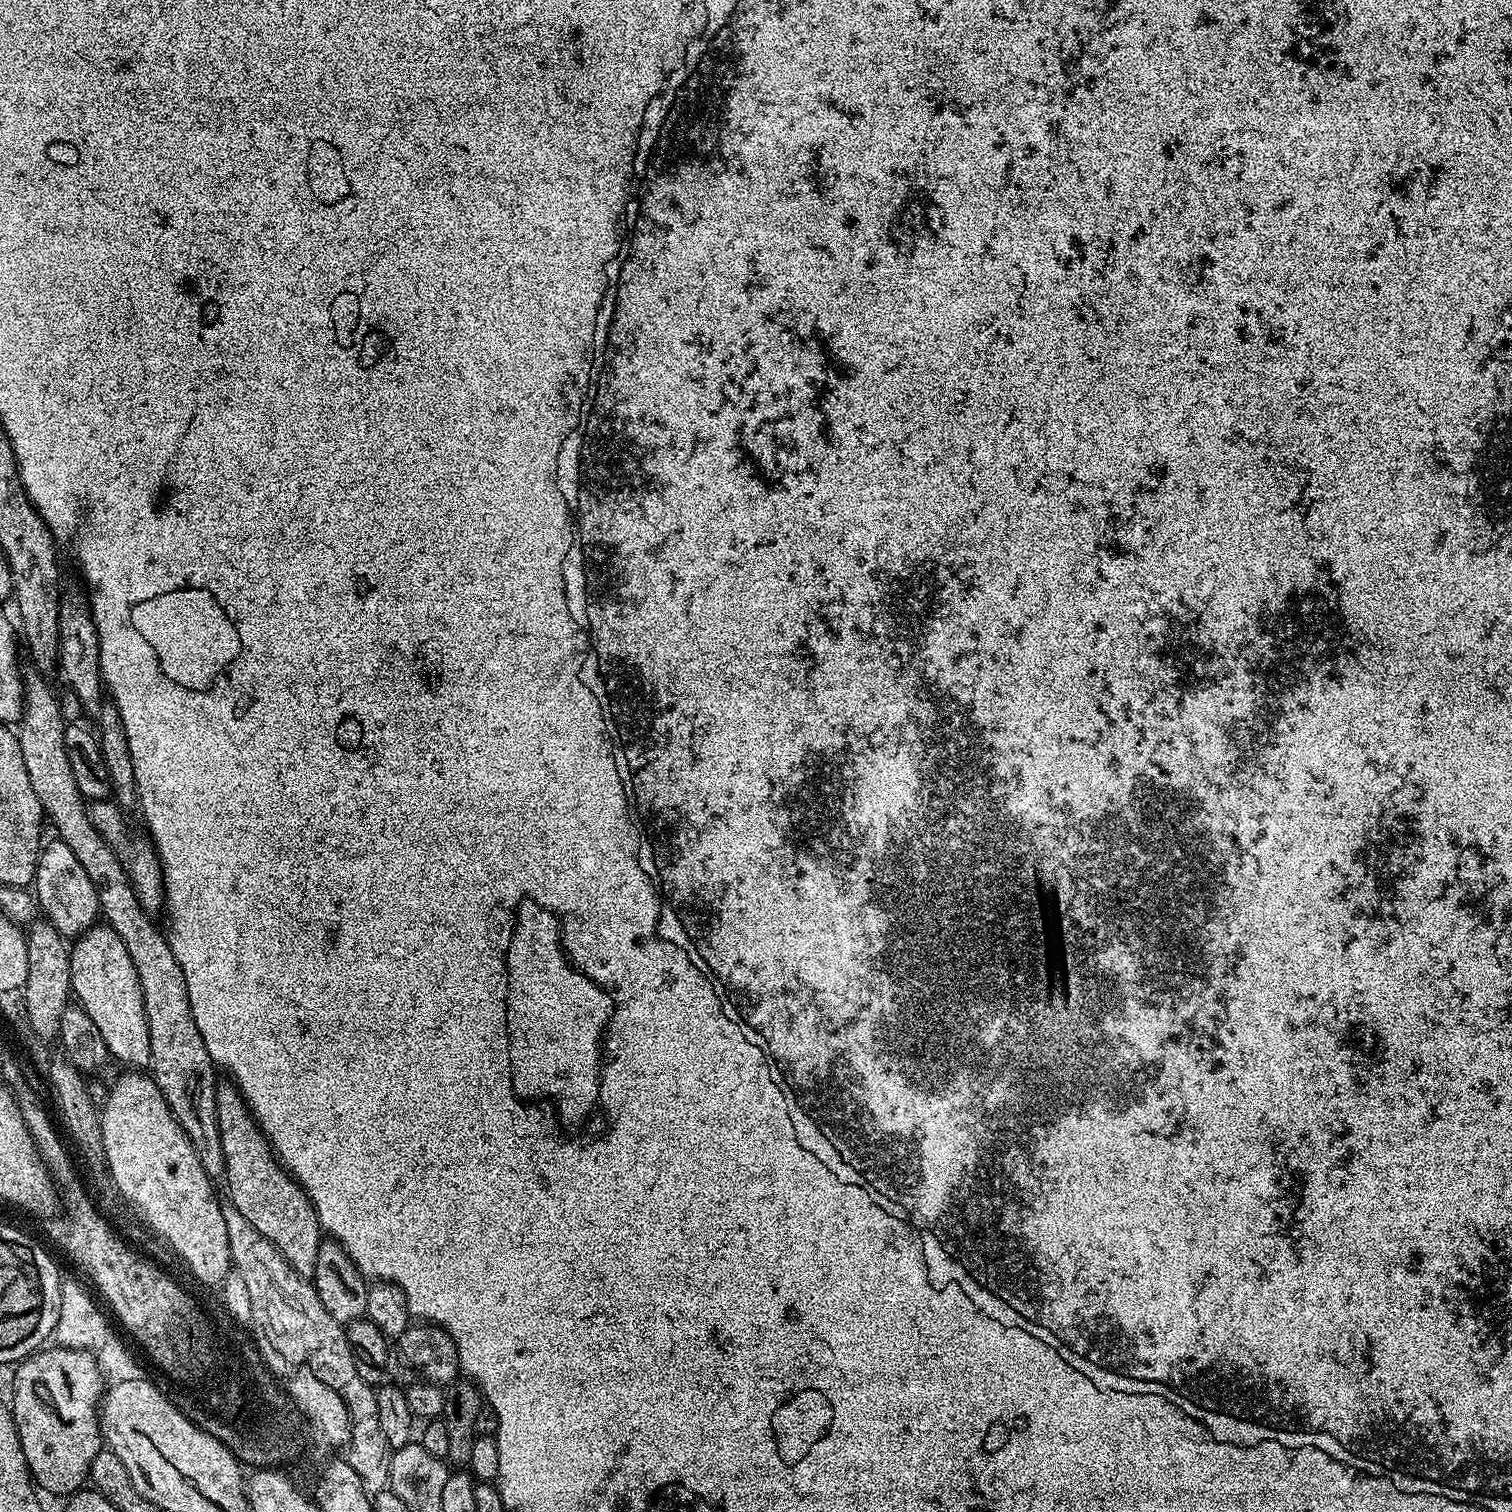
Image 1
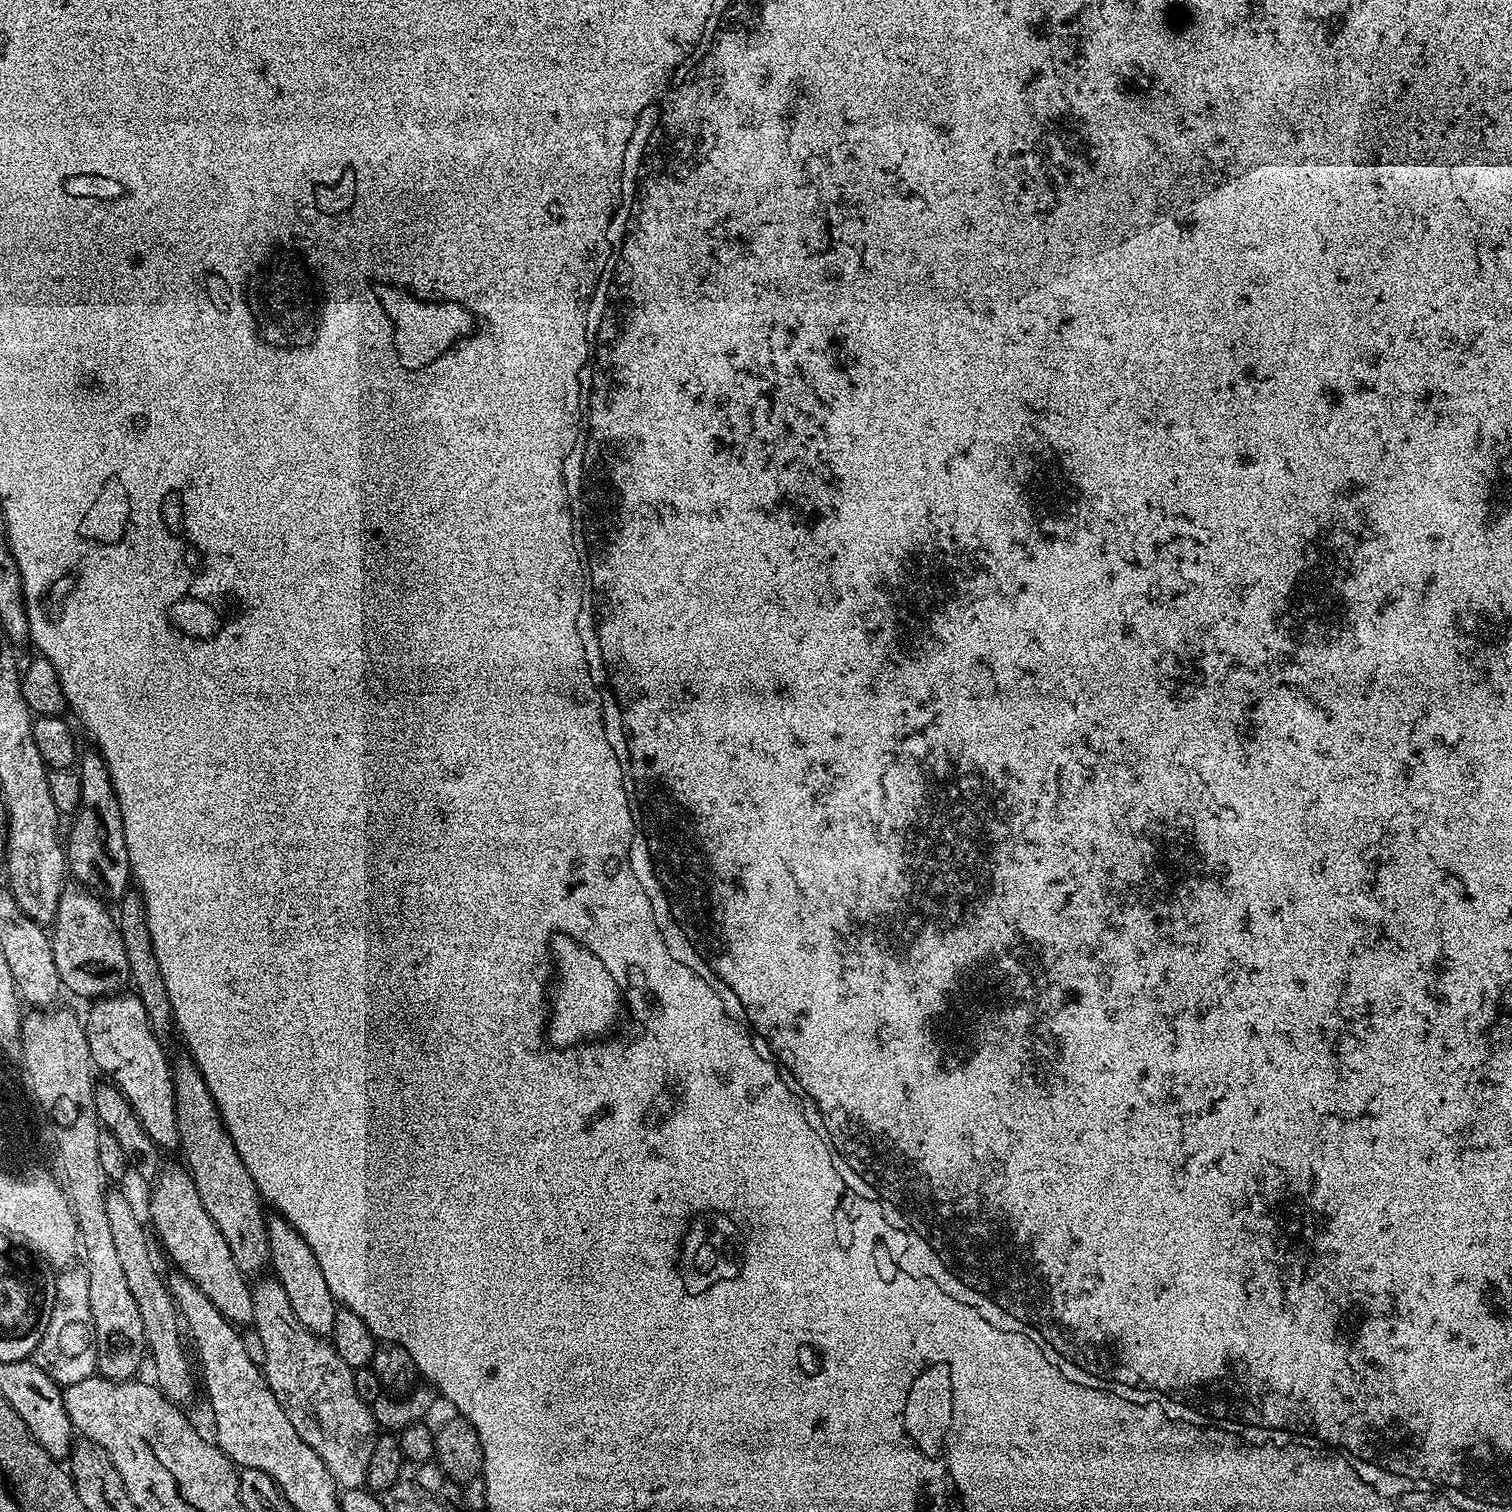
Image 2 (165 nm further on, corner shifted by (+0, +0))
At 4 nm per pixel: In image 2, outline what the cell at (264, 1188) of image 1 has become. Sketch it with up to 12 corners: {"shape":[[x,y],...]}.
{"shape":[[267,1222],[270,1268],[294,1316],[331,1337],[338,1305],[314,1250]]}

